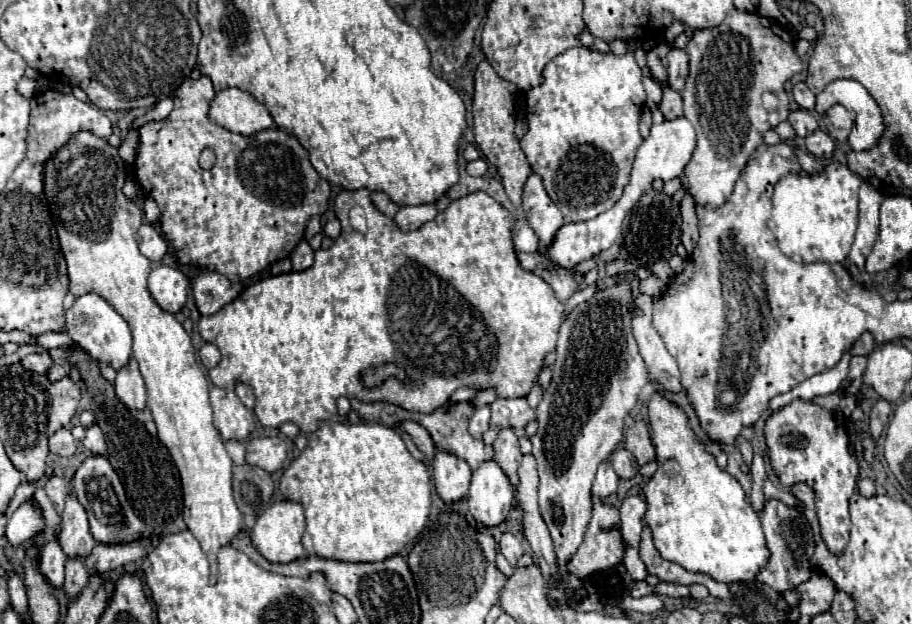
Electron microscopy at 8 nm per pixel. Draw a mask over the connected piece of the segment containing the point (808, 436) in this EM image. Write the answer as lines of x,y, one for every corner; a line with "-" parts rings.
795,400
765,420
765,444
771,468
783,486
805,482
815,492
815,508
821,538
829,552
841,556
849,542
849,498
855,494
859,466
849,450
849,434
837,426
837,420
821,406

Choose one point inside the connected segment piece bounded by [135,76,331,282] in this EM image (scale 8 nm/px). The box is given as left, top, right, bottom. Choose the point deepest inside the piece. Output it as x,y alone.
251,209

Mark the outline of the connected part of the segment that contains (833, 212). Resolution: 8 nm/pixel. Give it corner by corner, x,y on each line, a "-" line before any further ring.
831,162
825,166
823,172
817,174
785,174
773,190
773,212
769,220
769,230
775,234
777,244
785,256
799,264
811,264
811,262
843,262
849,254
849,248
853,244
853,236
857,230
857,192
861,186
861,176
855,176
845,164

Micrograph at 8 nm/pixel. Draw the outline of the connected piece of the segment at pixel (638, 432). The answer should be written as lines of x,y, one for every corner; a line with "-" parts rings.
643,420
635,422
633,426
627,428
625,448
635,456
639,466
655,460
655,446
653,446
653,442
649,438
649,430
647,430
647,424

